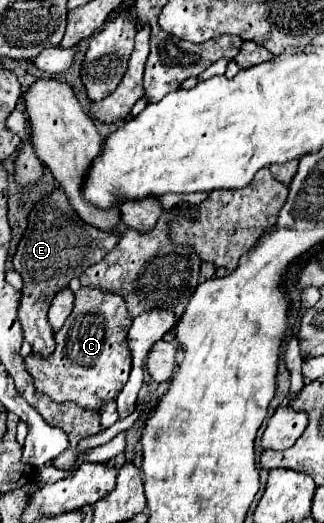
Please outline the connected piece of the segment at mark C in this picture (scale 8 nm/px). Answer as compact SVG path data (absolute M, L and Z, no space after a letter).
M82 286L76 292L74 310L60 330L54 330L56 350L48 358L30 352L24 362L34 378L38 392L48 394L54 402L76 402L82 408L100 410L102 400L118 396L128 382L132 354L128 350L128 328L132 318L126 310L124 298L118 294Z

